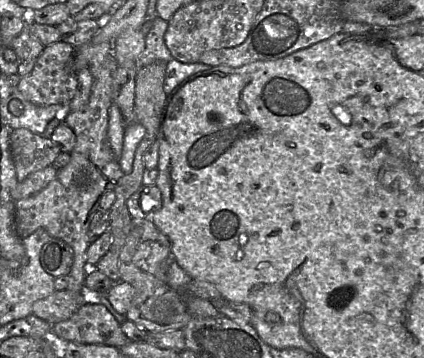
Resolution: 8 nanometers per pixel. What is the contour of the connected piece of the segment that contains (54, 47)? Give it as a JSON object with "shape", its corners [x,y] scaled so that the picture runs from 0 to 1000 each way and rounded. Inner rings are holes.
{"shape":[[[149,115],[106,128],[101,145],[83,168],[73,201],[52,215],[40,235],[54,271],[90,296],[160,291],[182,251],[182,215],[175,187],[177,134]]]}

